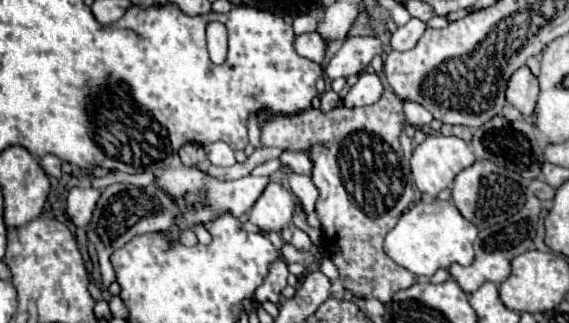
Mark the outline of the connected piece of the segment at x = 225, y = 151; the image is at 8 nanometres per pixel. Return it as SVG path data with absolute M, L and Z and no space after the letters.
M226 142L208 144L208 146L204 146L204 152L206 152L208 160L210 160L214 166L234 166L234 164L236 164L236 160L234 160L234 150L232 150Z

